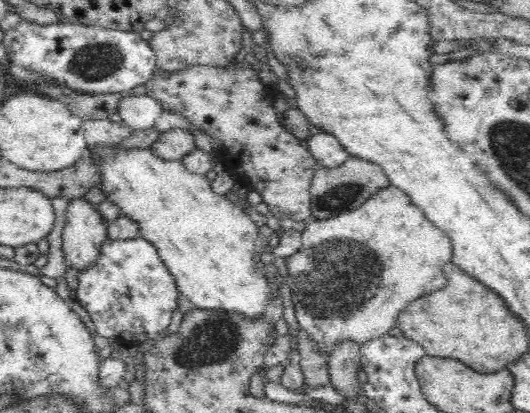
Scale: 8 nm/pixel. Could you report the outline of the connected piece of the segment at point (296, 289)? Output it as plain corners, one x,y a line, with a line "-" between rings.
390,185
388,188
379,190
370,200
367,200
360,208
353,211
347,211
340,216
335,216
327,220
316,220
307,224
306,228
301,232
302,243
299,252
295,252
293,256
285,258
287,261
287,286
291,293
291,300
295,304
295,315
301,331
307,333
308,338
316,342
316,347
321,354
330,354
335,348
335,344
339,342
347,342
352,340
361,345
365,345
369,340
381,338
381,336
389,335
389,331
396,328
399,316
406,308
415,302
419,296
431,294
435,290
443,288
447,284
447,277
444,275
444,266
452,261
452,243
449,237
439,228
436,228
426,217
421,209
411,203
409,196
399,188

